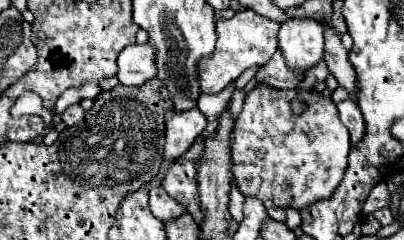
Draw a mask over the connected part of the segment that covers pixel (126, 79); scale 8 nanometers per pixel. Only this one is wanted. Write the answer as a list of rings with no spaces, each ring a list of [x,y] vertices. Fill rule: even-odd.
[[[133,44],[121,50],[117,78],[123,86],[143,86],[147,80],[157,76],[155,48],[149,44]]]

